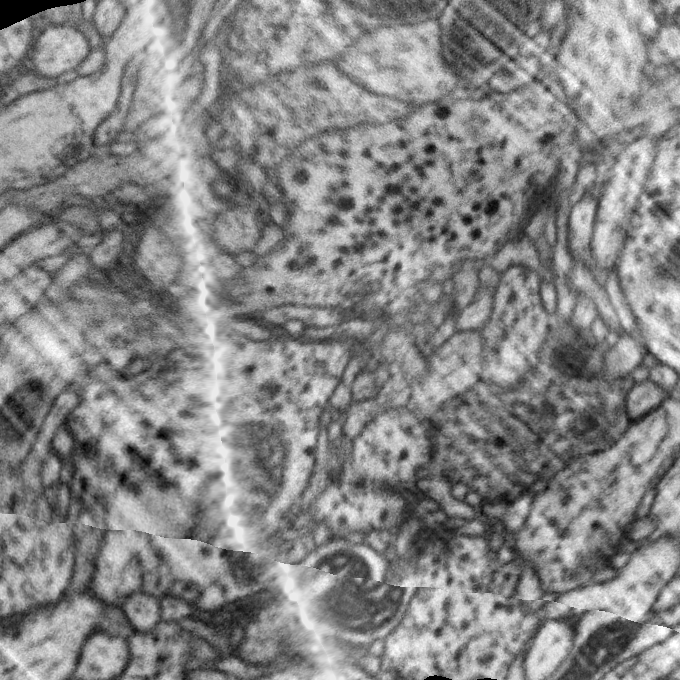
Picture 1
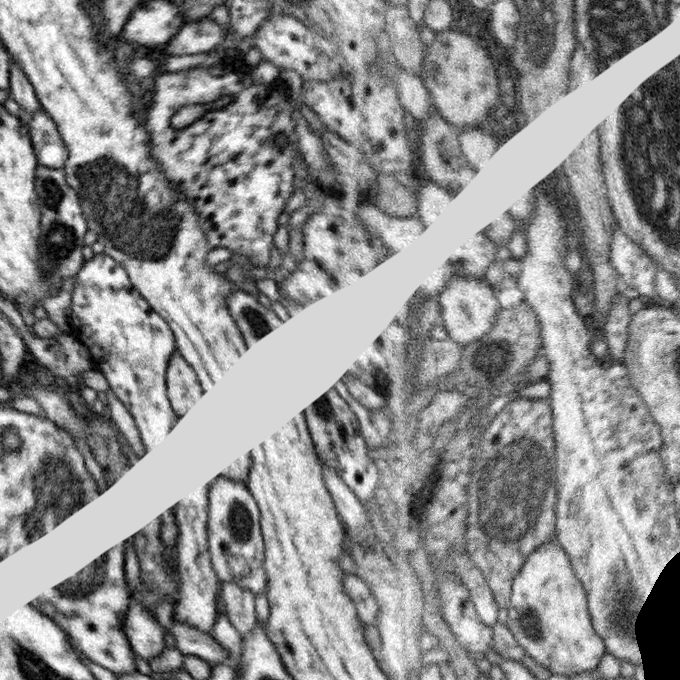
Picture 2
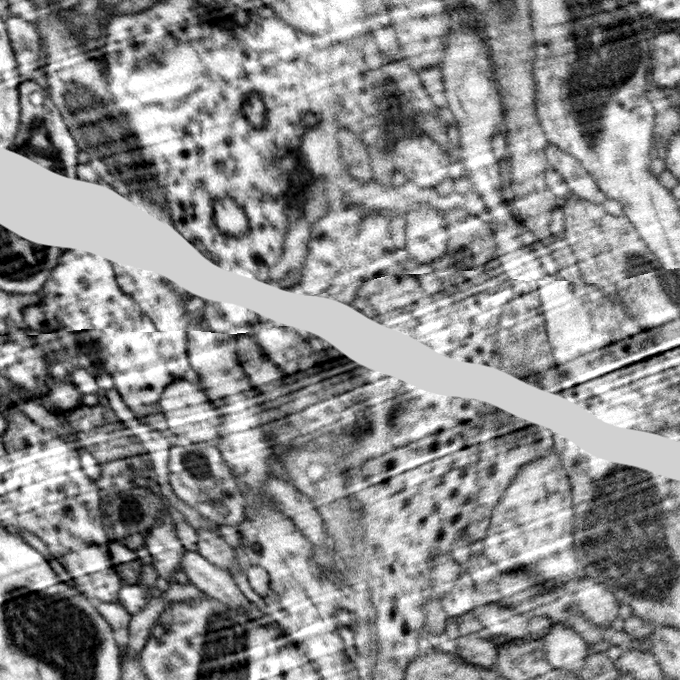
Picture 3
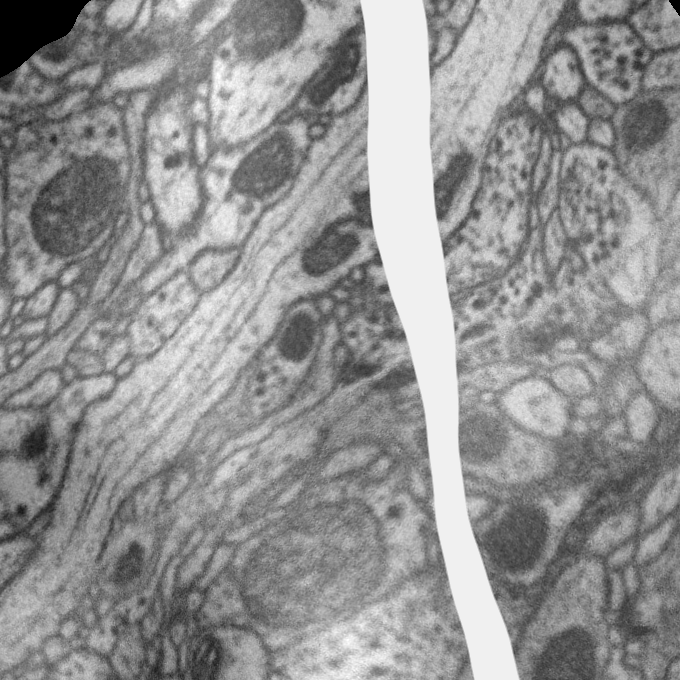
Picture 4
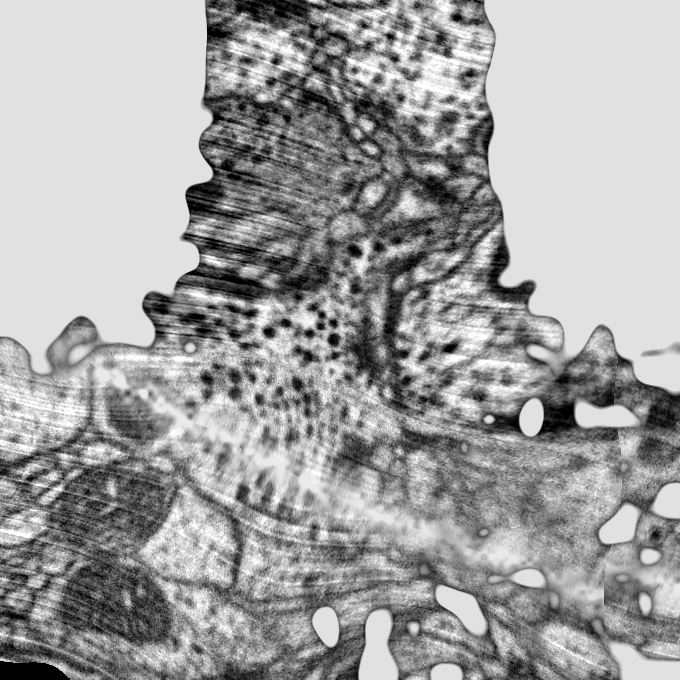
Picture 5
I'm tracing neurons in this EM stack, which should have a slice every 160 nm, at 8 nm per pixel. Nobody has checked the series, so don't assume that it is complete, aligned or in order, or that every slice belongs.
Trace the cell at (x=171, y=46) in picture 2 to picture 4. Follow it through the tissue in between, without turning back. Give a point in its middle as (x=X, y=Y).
(x=572, y=120)

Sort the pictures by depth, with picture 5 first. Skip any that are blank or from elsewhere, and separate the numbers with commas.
5, 1, 3, 2, 4

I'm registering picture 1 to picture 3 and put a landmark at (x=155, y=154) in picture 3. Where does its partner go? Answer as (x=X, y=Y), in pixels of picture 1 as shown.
(x=246, y=479)

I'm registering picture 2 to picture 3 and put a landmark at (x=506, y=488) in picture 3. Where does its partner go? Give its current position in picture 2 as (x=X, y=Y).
(x=514, y=562)

